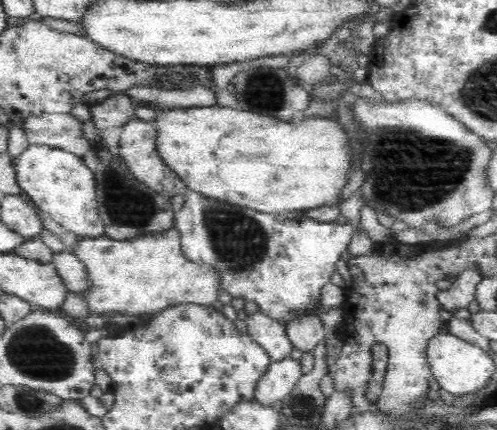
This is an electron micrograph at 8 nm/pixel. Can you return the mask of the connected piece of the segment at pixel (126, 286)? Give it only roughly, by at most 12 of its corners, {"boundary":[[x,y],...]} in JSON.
{"boundary":[[175,225],[79,238],[91,312],[212,304],[219,269]]}

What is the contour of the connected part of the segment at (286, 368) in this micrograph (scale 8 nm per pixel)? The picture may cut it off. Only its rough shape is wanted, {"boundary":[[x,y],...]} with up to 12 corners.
{"boundary":[[290,356],[272,362],[254,399],[272,406],[288,396],[304,372]]}

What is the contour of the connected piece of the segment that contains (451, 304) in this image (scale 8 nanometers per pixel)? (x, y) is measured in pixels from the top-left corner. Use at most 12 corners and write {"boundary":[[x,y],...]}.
{"boundary":[[476,269],[456,276],[436,300],[442,310],[467,308],[481,281]]}

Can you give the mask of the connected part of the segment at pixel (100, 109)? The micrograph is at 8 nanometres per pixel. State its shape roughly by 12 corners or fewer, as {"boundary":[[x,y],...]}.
{"boundary":[[115,92],[90,106],[98,130],[124,126],[139,101]]}

